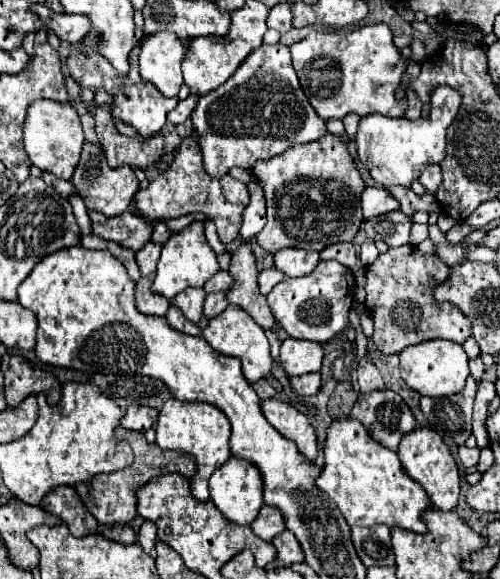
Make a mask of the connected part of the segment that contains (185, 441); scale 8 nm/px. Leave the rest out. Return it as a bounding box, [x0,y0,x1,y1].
[155,399,231,501]

